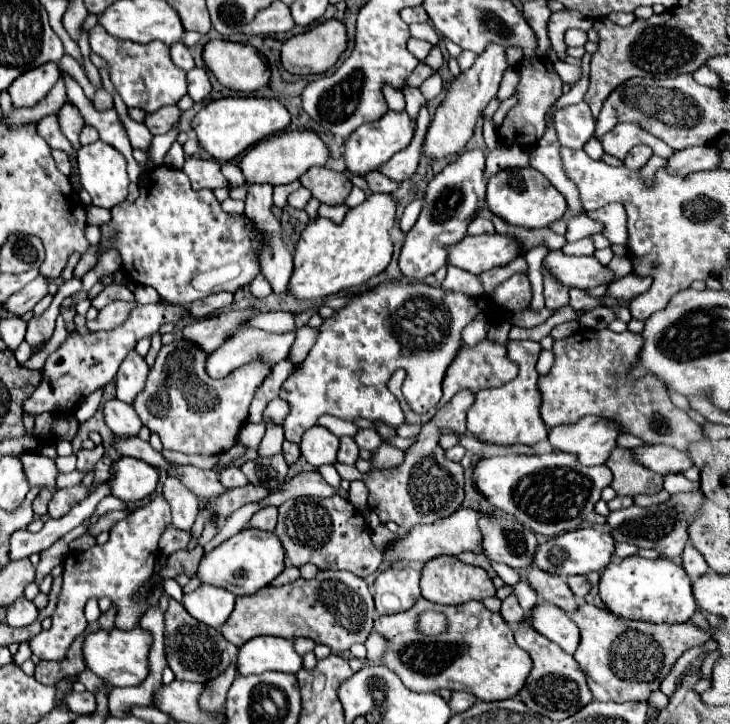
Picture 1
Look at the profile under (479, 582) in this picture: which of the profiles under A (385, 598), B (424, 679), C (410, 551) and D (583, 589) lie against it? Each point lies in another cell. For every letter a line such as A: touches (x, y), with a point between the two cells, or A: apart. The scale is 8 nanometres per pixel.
A: touches (419, 582)
B: touches (448, 605)
C: touches (437, 557)
D: apart

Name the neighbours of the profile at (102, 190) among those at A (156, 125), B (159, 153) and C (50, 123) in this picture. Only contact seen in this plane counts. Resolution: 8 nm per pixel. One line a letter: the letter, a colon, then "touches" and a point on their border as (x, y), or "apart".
A: apart
B: apart
C: touches (75, 158)

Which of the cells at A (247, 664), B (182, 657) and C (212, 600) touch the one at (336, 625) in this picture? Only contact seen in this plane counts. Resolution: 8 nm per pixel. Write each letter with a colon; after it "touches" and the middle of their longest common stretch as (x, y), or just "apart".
A: touches (265, 635)
B: touches (227, 639)
C: touches (230, 614)

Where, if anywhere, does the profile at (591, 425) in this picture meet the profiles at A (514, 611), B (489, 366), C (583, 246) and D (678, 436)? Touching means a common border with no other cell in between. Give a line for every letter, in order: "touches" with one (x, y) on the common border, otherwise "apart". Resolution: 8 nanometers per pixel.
A: apart
B: apart
C: apart
D: touches (589, 415)

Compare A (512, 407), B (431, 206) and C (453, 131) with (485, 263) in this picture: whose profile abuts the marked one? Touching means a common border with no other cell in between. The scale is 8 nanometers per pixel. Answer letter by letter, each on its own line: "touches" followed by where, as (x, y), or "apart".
A: apart
B: touches (452, 244)
C: apart

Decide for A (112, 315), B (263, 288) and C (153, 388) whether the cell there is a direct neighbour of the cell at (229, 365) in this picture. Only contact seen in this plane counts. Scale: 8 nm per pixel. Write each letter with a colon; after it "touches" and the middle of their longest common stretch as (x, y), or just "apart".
A: apart
B: apart
C: touches (231, 371)

